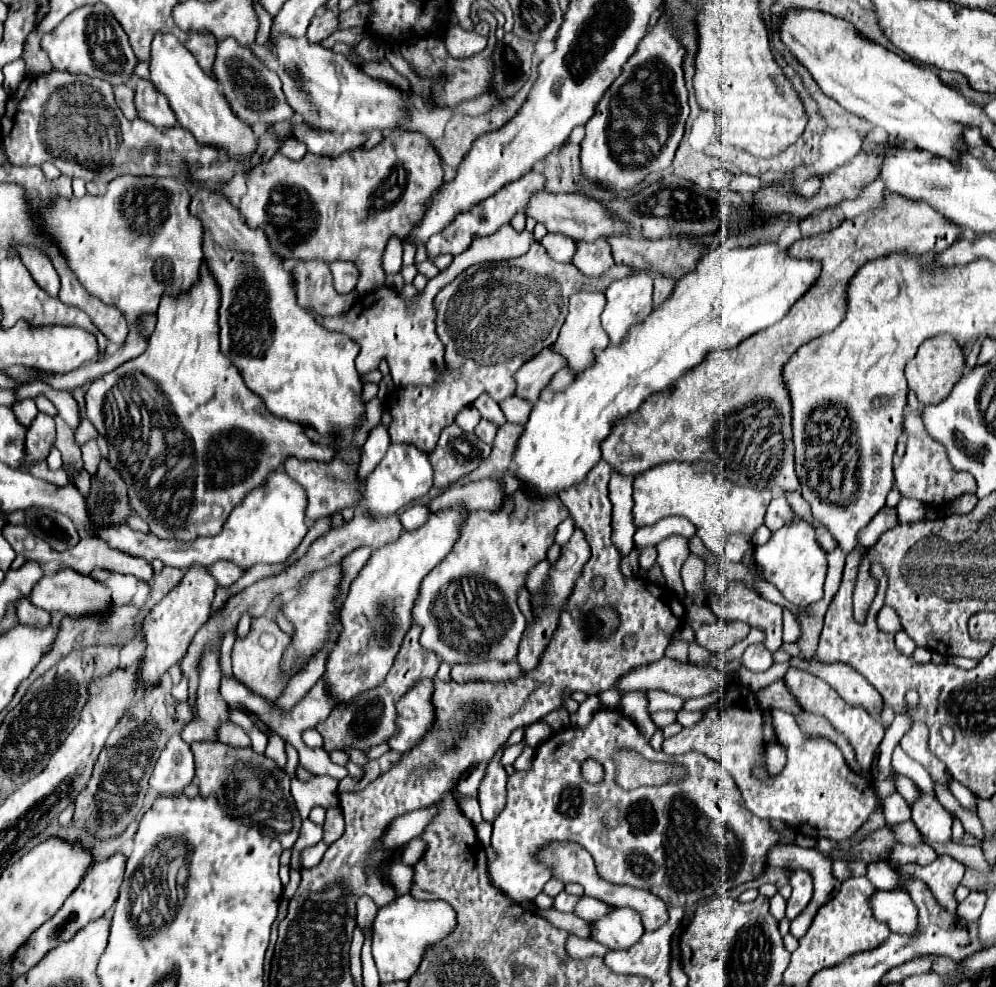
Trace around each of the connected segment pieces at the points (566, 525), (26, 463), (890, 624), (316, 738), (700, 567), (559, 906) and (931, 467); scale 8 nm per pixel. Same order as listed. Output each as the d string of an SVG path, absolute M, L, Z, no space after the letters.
M572 519L562 521L562 523L556 527L556 545L564 545L564 543L570 539L572 531L574 531L574 521L572 521Z
M40 413L28 427L26 433L26 449L24 449L24 461L20 463L20 471L28 473L28 469L38 463L44 461L54 445L56 439L56 431L54 431L54 417Z
M882 607L880 609L880 613L878 613L878 627L884 629L886 633L902 631L900 619L898 619L898 615L896 615L896 611L892 607Z
M315 728L304 731L302 737L305 744L310 748L321 748L323 746L323 738Z
M690 555L682 569L680 569L680 575L682 575L682 583L684 583L684 589L686 593L694 595L696 591L700 591L700 583L702 583L702 573L704 573L704 559L698 557L698 555Z
M562 891L560 895L556 895L556 897L554 897L554 903L552 903L552 907L554 907L556 911L570 913L570 911L574 909L574 905L578 903L578 899L580 899L580 897L572 897L572 895L568 895L566 891Z
M910 411L904 417L904 431L908 433L908 445L906 445L906 455L902 463L894 469L896 485L902 495L910 499L918 499L924 505L946 505L958 499L960 495L966 493L976 493L976 481L970 473L960 473L952 469L948 461L946 449L928 437L928 431L924 429L924 423L920 421L920 411Z

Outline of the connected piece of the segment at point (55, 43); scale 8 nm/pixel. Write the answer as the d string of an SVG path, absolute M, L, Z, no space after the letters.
M84 5L72 11L52 33L44 33L42 49L48 53L54 69L66 73L84 73L100 77L110 85L126 83L136 67L136 55L128 43L128 37L116 17L104 5Z

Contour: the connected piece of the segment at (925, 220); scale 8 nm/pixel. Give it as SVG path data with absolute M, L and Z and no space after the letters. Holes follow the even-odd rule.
M882 193L884 205L878 209L870 209L860 213L858 217L844 219L832 231L806 237L796 241L788 253L792 257L802 259L818 259L822 261L822 273L812 289L790 309L790 313L776 325L748 337L738 347L728 351L710 351L706 359L690 369L680 381L672 387L672 391L654 393L646 399L638 413L628 415L614 433L602 443L602 459L612 465L612 471L620 475L638 475L654 465L666 461L708 461L712 465L722 465L724 477L736 481L736 485L746 485L754 489L782 489L796 491L800 487L798 477L794 473L794 445L792 445L792 405L788 397L788 389L784 389L782 369L796 353L796 349L820 333L836 329L840 321L844 321L844 309L848 307L848 281L852 275L868 261L886 257L890 251L904 249L906 253L914 253L914 257L927 256L948 249L954 241L962 237L962 229L946 219L942 213L932 209L926 201L914 201L910 197L900 197L896 193ZM750 427L750 441L744 443L744 435Z

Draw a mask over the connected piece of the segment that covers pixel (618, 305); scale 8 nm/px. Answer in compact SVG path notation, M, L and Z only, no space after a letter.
M636 273L614 281L606 289L606 307L602 311L602 327L612 345L618 345L628 329L644 321L652 311L652 277Z

